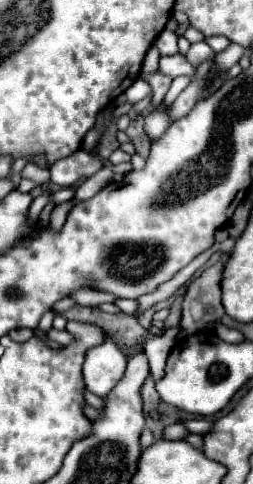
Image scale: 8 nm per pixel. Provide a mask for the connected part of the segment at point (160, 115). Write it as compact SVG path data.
M161 106L145 117L144 131L150 141L158 141L158 137L162 137L168 131L168 127L172 125L168 111L170 111L170 107Z

